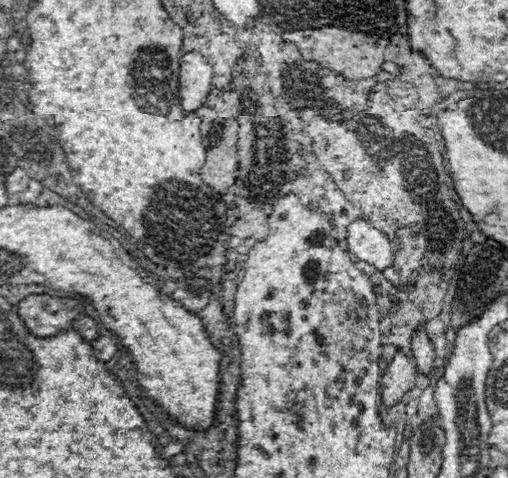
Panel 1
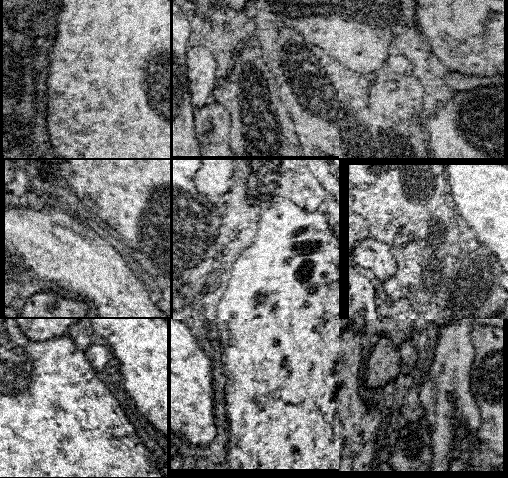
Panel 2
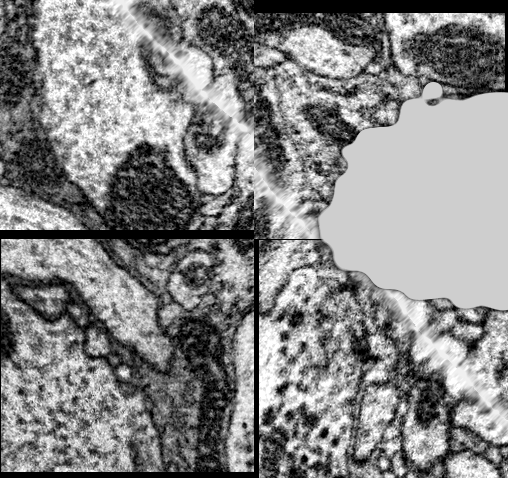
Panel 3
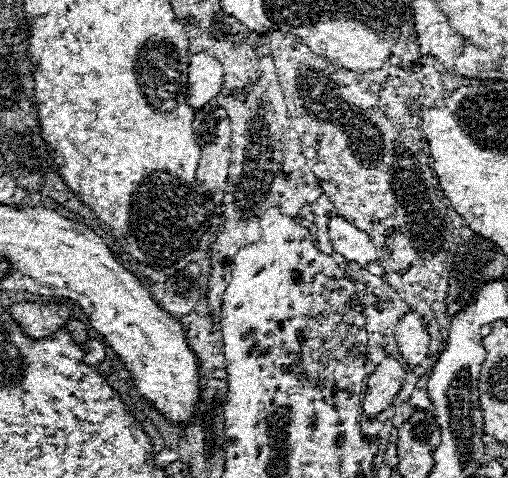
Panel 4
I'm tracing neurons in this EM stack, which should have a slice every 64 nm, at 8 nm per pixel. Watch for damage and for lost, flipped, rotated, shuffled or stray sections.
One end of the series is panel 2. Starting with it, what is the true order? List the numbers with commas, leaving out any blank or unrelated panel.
2, 1, 4, 3

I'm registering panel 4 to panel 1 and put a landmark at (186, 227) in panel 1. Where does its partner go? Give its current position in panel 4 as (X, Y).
(176, 226)

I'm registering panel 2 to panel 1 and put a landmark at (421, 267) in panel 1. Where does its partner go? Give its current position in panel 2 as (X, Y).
(417, 272)

